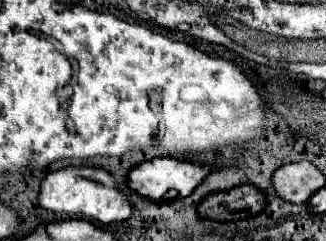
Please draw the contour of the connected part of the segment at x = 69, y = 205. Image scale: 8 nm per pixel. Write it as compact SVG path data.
M64 167L64 169L58 169L54 173L48 173L46 179L42 181L40 205L48 211L82 215L86 219L94 219L94 221L100 221L104 225L116 223L116 221L126 221L134 213L132 203L118 187L106 187L106 185L96 183L92 179L80 177L80 167Z

